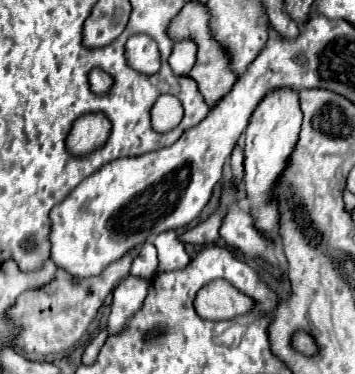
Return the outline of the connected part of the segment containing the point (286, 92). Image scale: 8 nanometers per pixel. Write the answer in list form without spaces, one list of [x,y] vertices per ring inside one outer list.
[[[275,88],[271,90],[261,104],[257,104],[255,112],[249,118],[249,126],[245,130],[245,176],[243,176],[243,186],[247,190],[247,200],[251,204],[251,216],[255,218],[255,226],[261,228],[261,232],[265,232],[267,236],[277,238],[277,228],[279,228],[279,216],[275,216],[277,212],[277,202],[271,198],[271,188],[277,182],[277,178],[281,176],[281,172],[285,170],[285,160],[289,158],[289,152],[293,152],[293,144],[297,142],[299,136],[299,128],[301,128],[301,108],[299,108],[299,92],[293,88]]]

